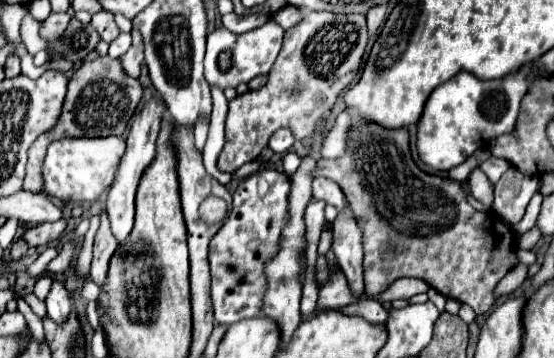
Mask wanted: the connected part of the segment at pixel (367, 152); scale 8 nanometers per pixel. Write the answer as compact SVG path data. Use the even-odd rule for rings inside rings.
M355 119L349 129L345 155L323 163L319 159L313 177L333 179L343 189L347 203L359 227L363 229L365 293L371 297L383 293L393 281L401 277L417 277L427 281L441 295L457 299L459 303L469 305L477 315L483 315L499 299L495 295L497 283L519 263L515 253L517 239L509 225L505 225L493 211L485 213L473 209L457 181L427 175L413 163L407 129L387 131L377 123Z

